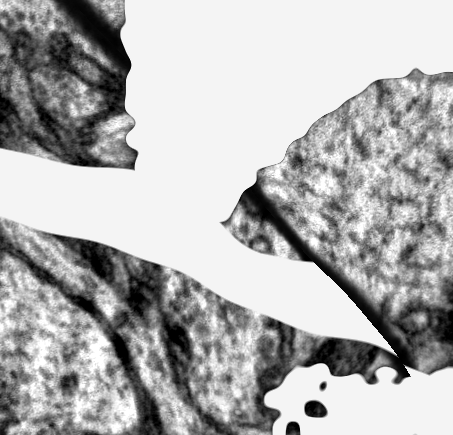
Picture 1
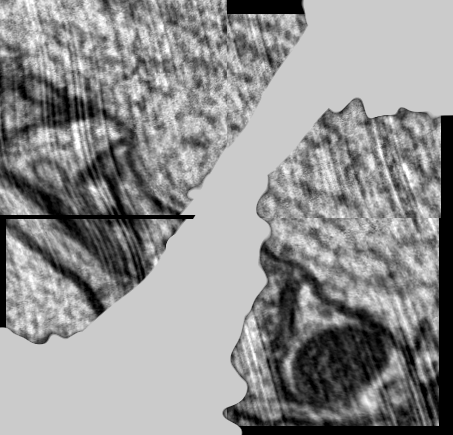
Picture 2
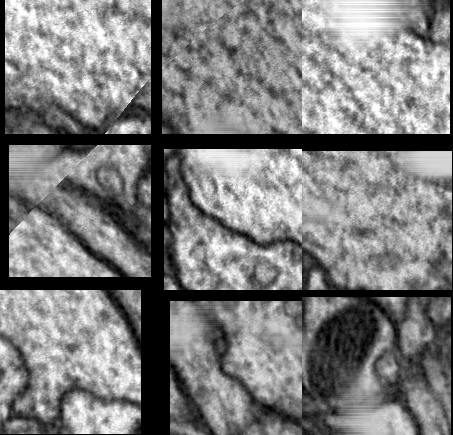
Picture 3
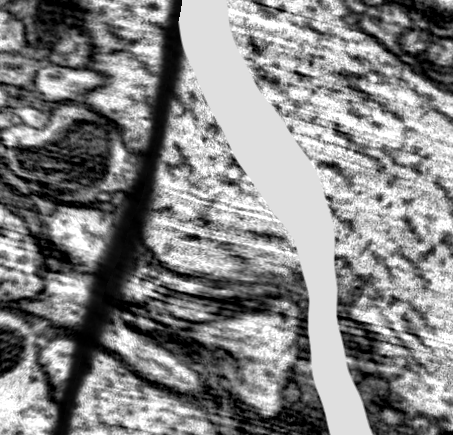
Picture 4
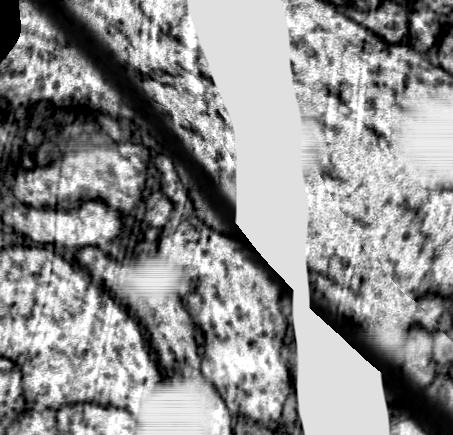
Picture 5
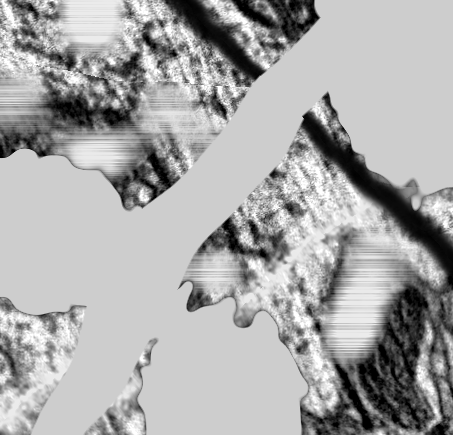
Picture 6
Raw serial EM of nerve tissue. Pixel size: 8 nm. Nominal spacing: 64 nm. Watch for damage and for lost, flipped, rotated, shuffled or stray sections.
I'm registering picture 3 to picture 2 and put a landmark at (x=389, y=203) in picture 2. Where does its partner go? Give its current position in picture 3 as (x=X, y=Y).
(x=394, y=166)

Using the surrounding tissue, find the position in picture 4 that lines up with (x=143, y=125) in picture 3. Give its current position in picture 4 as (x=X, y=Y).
(x=292, y=303)

